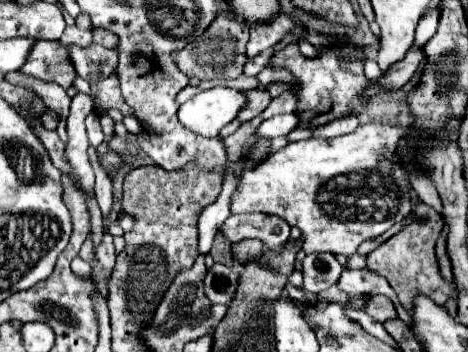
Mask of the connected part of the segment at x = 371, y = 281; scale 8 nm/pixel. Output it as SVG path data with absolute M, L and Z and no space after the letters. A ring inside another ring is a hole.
M363 268L363 270L345 270L341 280L339 280L339 288L345 290L349 296L377 296L377 294L389 296L398 311L398 318L410 327L413 325L411 317L399 304L393 288L389 286L387 280L383 280L381 274L375 274L367 268Z

